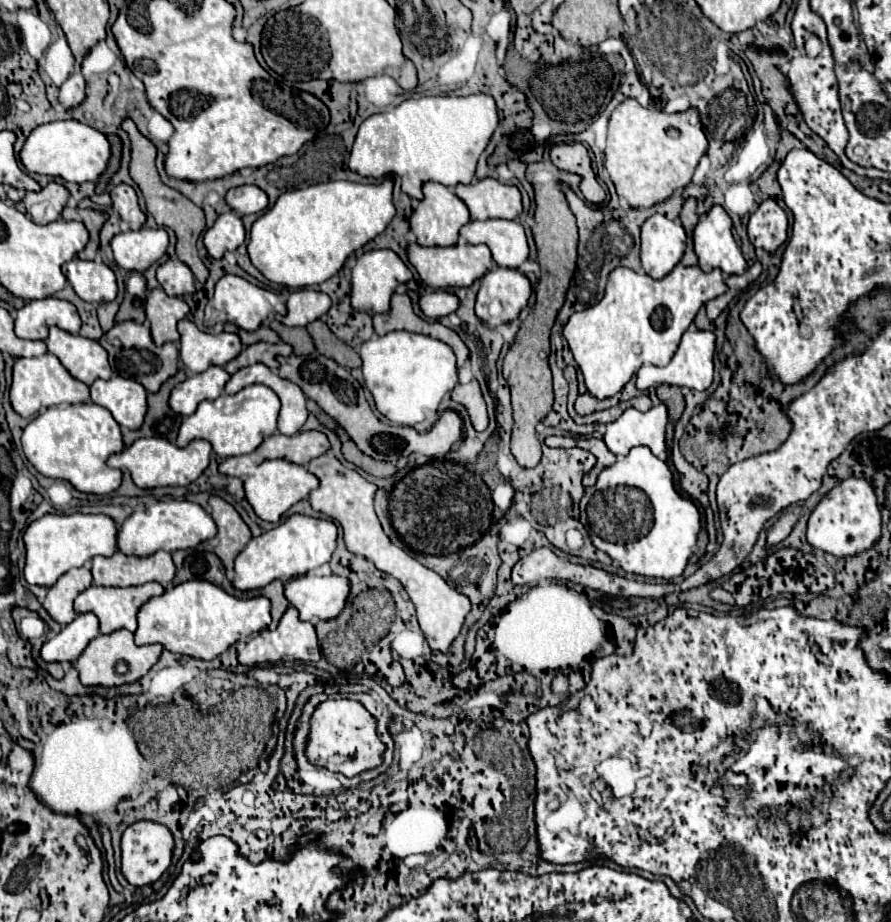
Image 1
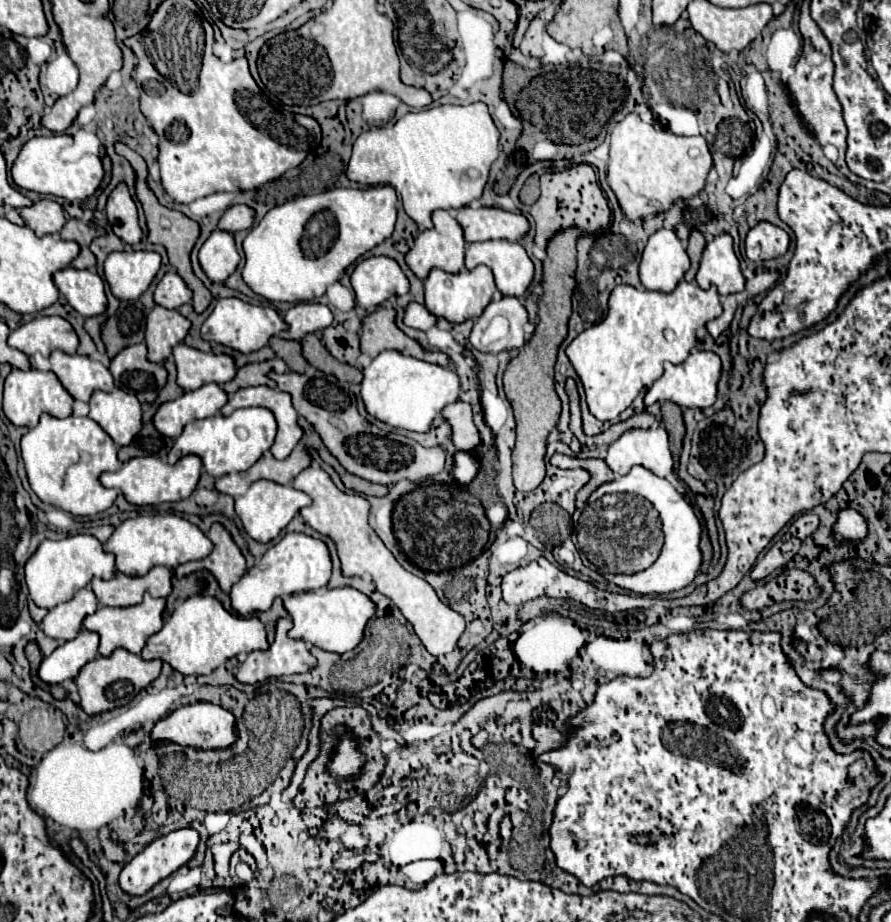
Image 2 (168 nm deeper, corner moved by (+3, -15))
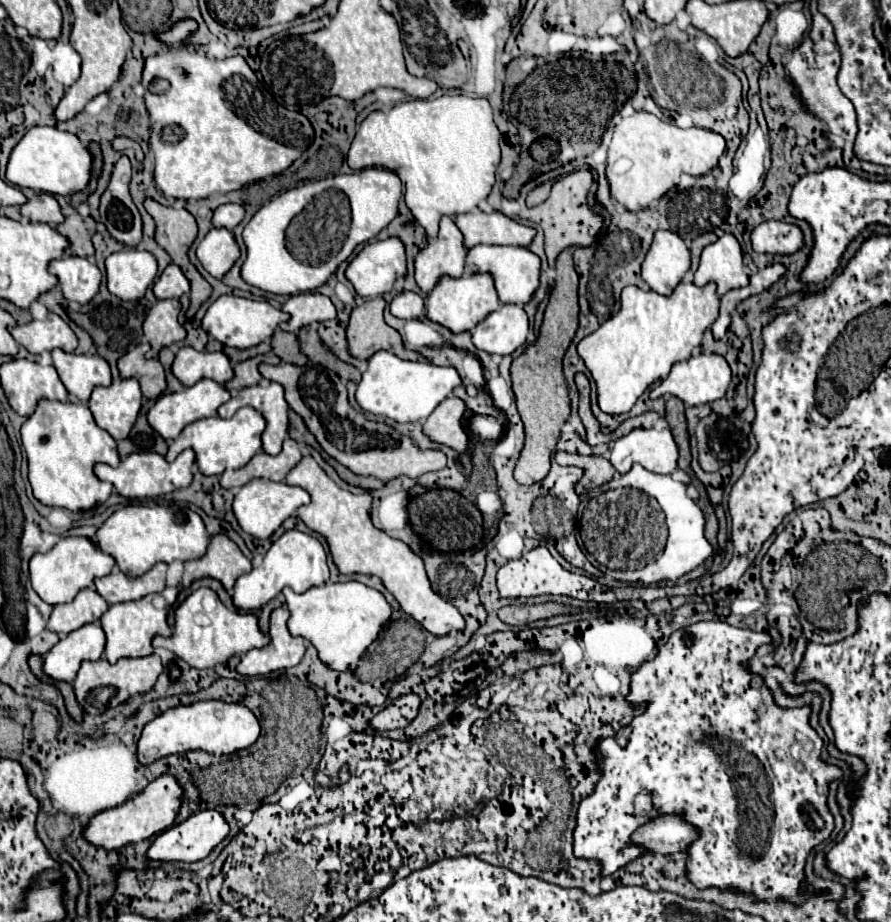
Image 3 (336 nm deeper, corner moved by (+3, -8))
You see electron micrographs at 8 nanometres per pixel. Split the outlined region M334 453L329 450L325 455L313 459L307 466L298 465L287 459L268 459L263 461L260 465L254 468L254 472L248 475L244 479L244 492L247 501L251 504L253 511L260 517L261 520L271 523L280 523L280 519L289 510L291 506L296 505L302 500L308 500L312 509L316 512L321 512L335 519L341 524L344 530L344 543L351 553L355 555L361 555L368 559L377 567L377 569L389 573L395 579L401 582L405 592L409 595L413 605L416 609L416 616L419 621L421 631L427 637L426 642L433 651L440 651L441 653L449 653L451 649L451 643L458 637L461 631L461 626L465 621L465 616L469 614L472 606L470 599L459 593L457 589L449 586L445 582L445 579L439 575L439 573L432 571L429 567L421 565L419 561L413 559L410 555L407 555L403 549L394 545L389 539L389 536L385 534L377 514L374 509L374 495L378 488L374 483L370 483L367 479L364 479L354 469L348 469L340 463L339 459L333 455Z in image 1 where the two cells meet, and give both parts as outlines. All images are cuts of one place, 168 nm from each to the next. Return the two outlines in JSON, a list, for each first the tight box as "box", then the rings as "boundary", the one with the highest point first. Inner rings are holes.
[{"box":[307,450,472,653],"boundary":[[[329,450],[325,455],[313,459],[307,469],[319,478],[320,485],[309,494],[308,502],[312,509],[335,519],[344,530],[344,543],[351,553],[368,559],[377,569],[389,573],[401,582],[416,609],[421,631],[427,637],[426,642],[433,651],[449,653],[451,643],[458,637],[465,616],[472,606],[470,599],[449,586],[439,573],[421,565],[419,561],[407,555],[403,549],[394,545],[385,534],[374,509],[374,495],[378,488],[364,479],[354,469],[348,469]]]},{"box":[244,459,319,524],"boundary":[[[268,459],[256,466],[251,475],[245,477],[244,492],[257,517],[277,524],[291,506],[302,500],[308,500],[311,491],[317,489],[319,485],[319,478],[313,475],[307,466],[298,465],[287,459]]]}]

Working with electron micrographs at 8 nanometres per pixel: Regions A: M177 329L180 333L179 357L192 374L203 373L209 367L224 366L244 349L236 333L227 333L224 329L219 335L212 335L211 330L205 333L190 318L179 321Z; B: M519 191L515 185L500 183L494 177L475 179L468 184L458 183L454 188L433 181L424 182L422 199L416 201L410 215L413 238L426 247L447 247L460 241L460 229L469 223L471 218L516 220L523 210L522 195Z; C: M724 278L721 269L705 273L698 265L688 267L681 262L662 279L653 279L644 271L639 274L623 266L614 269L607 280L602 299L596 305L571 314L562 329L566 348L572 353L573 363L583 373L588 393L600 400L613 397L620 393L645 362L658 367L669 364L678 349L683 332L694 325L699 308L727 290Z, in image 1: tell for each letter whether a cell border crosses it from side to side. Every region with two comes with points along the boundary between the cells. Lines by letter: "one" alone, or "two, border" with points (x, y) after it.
A: one
B: two, border (454, 188), (454, 193), (466, 206), (468, 213), (472, 217)
C: one

